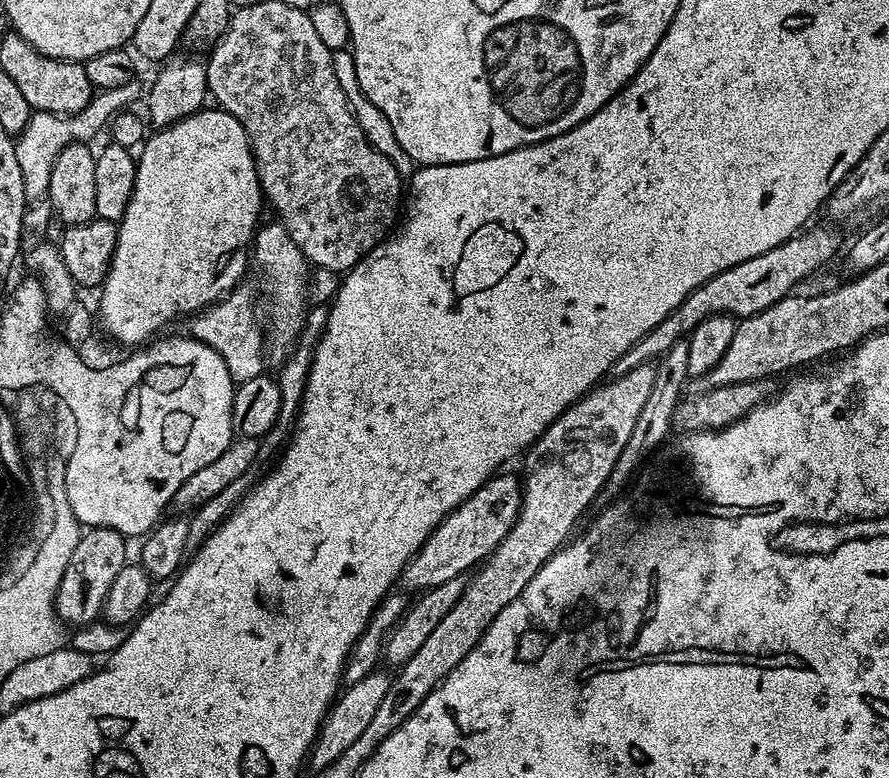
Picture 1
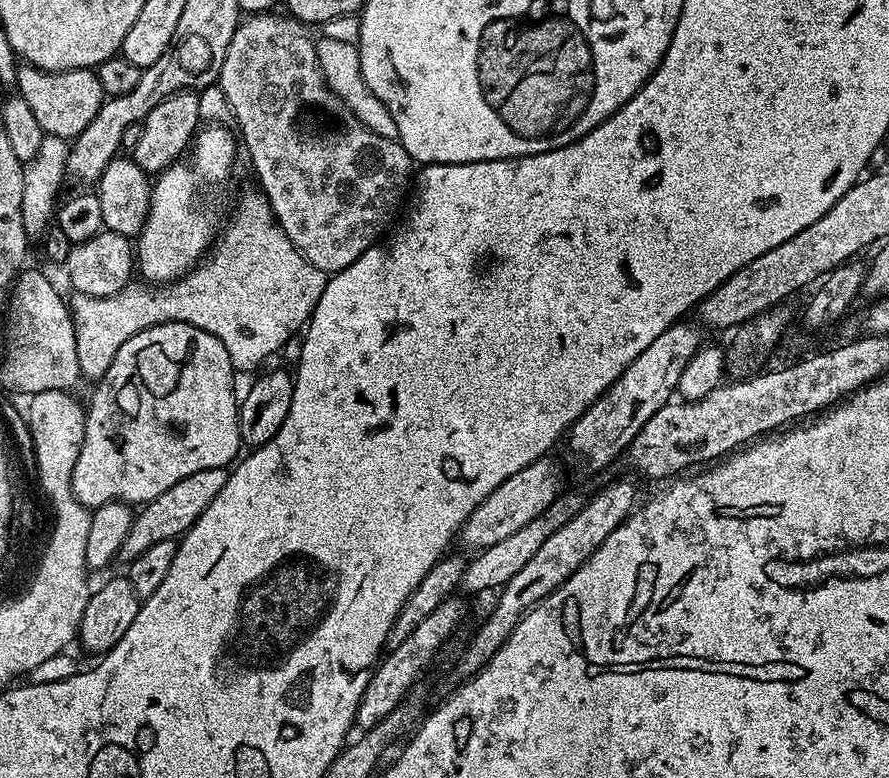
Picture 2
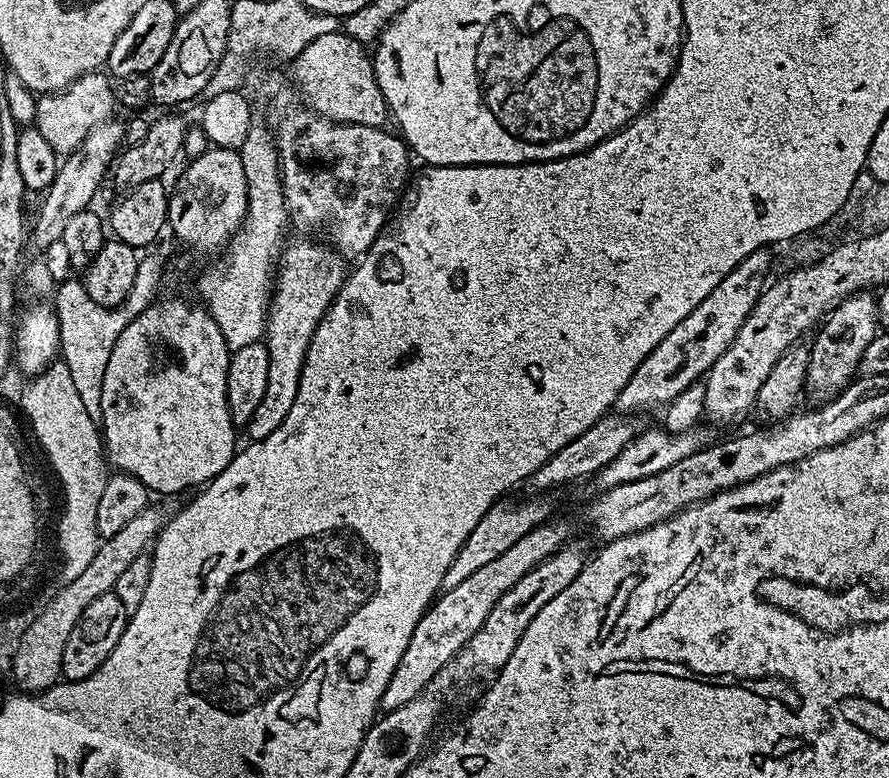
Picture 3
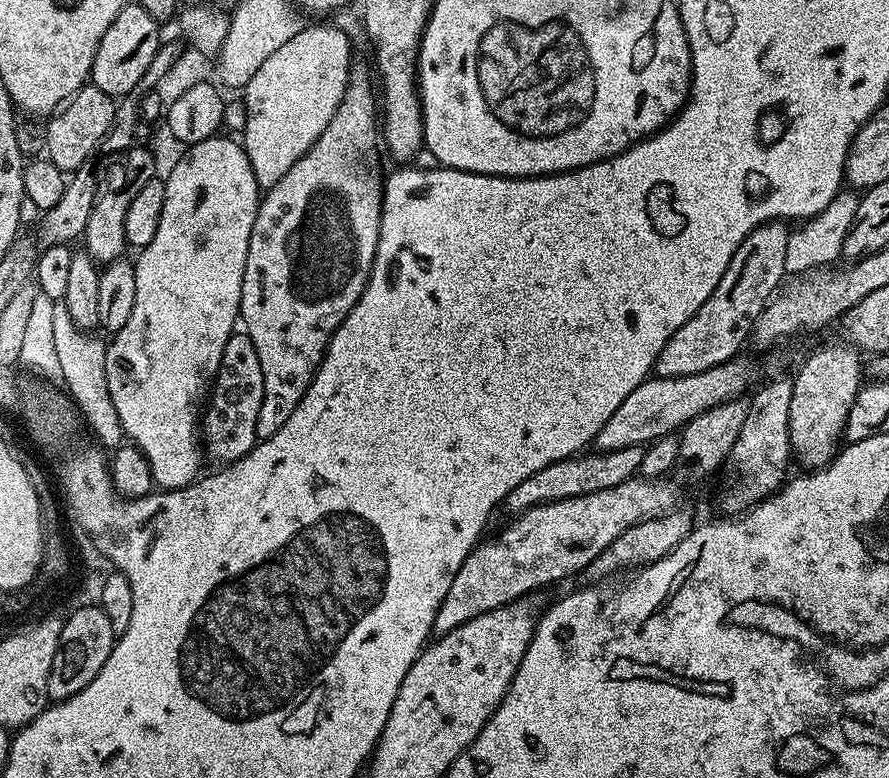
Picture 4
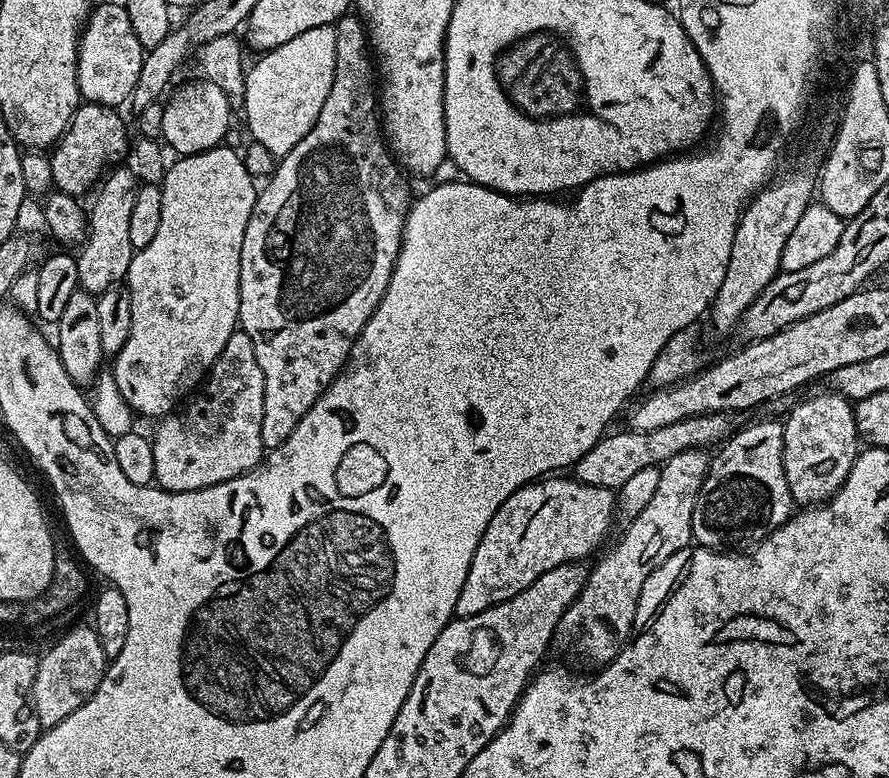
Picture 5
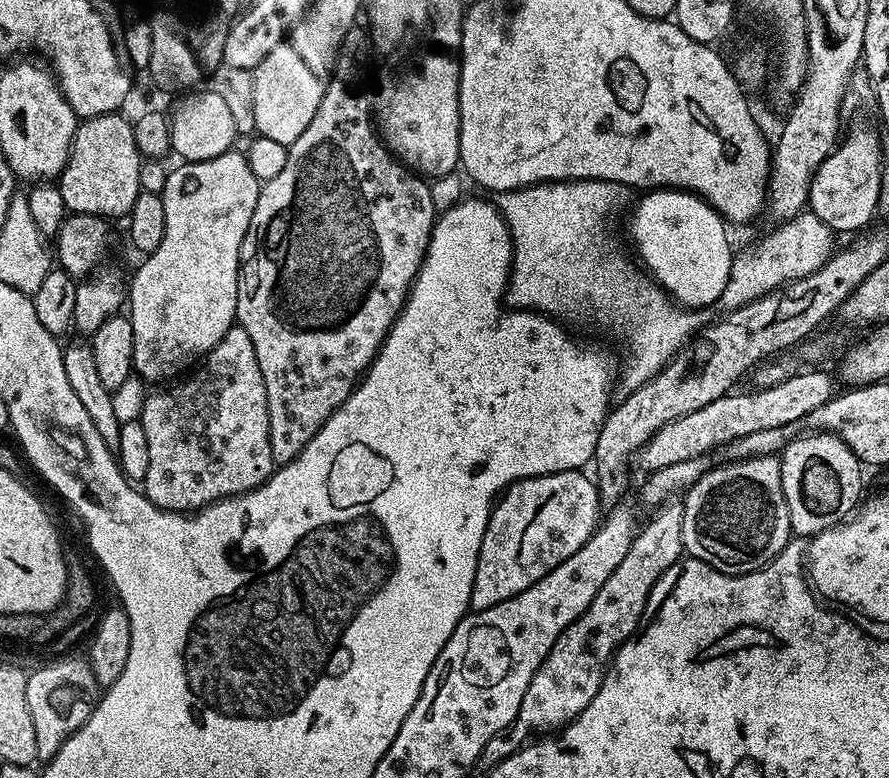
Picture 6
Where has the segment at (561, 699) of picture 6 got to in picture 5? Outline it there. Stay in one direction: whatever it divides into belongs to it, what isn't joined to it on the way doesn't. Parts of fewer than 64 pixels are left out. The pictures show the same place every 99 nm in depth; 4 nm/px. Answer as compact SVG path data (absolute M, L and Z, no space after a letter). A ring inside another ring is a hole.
M691 448L682 454L674 454L674 458L660 465L658 490L654 490L650 503L644 507L642 514L638 514L638 518L627 523L625 528L628 529L621 534L620 541L613 546L612 552L606 553L596 565L594 563L591 565L584 588L558 622L554 644L555 647L564 648L565 654L570 659L592 668L588 670L599 670L606 668L610 661L619 654L620 649L628 643L636 628L636 611L642 594L642 586L646 586L646 578L650 578L650 574L654 574L654 570L658 570L658 566L662 566L662 562L670 559L675 552L693 543L694 502L698 490L702 490L702 482L708 473L709 463L710 456L705 449Z

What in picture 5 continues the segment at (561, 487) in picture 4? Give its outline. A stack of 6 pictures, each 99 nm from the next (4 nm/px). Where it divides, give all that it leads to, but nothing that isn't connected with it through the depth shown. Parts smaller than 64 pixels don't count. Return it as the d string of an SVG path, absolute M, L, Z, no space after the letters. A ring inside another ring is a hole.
M711 412L701 416L688 416L682 422L672 422L670 426L658 426L658 430L613 431L604 435L593 448L586 450L582 458L578 458L574 466L575 479L590 486L619 490L633 474L638 474L638 470L646 470L646 466L659 468L661 464L674 458L674 454L682 454L691 448L708 450L711 449L711 444L723 445L734 431L732 420L733 417L729 413Z

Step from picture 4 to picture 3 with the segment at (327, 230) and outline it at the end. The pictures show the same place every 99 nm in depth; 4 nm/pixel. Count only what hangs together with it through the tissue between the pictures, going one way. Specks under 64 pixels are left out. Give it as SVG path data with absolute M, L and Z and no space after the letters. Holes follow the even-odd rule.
M312 238L302 239L306 240L289 239L283 245L274 273L272 298L268 302L268 318L264 322L262 337L262 343L268 351L270 370L266 374L266 394L262 394L258 410L252 412L246 425L249 441L261 440L274 434L274 430L282 426L282 418L290 414L290 406L294 406L298 394L306 350L314 338L314 330L318 322L322 322L326 310L334 302L350 271L349 265L344 265L345 257L334 247Z

